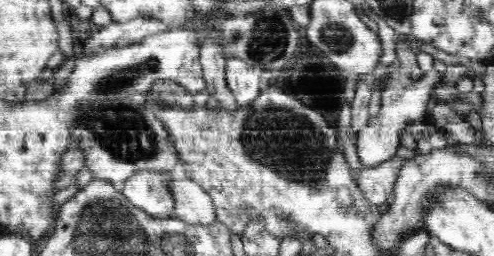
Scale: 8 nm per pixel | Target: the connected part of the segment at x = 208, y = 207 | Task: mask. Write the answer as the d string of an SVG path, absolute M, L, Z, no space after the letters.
M171 180L171 192L176 217L190 224L211 224L217 220L213 200L196 182Z

